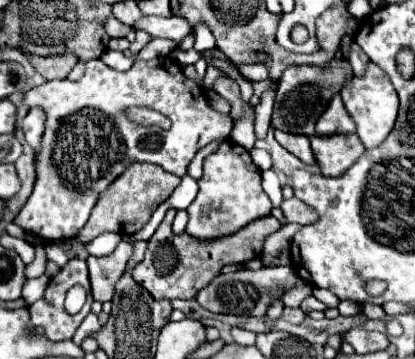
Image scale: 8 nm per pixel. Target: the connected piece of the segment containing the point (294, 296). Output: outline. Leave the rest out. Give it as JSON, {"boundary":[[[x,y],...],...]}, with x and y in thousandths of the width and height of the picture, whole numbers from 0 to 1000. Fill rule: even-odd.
{"boundary":[[[720,780],[720,791],[716,791],[711,802],[701,802],[696,813],[687,813],[687,819],[682,819],[677,841],[682,841],[687,852],[716,858],[716,852],[725,847],[725,836],[730,836],[735,825],[745,825],[745,819],[749,819],[749,808],[754,808],[754,797],[745,797],[745,791],[735,791],[730,780]]]}

